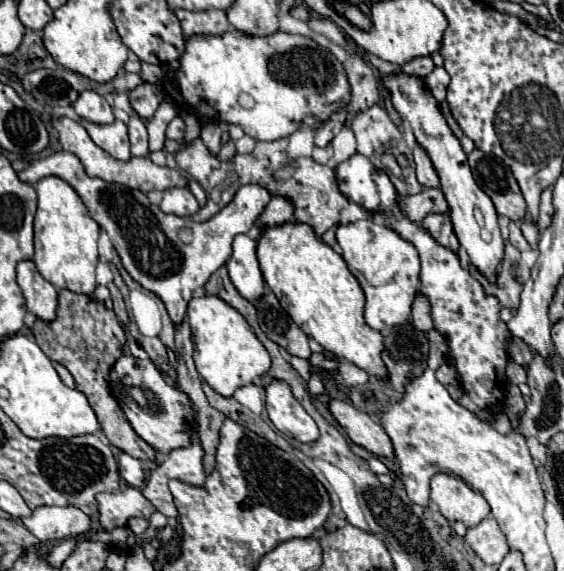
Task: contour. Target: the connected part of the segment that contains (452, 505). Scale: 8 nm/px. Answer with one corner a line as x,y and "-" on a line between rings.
434,475
430,489
430,499
438,505
440,513
450,523
462,521
466,527
474,527
490,515
490,505
486,503
486,499
454,475

